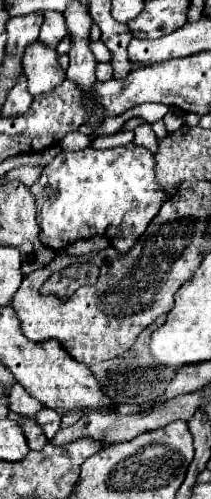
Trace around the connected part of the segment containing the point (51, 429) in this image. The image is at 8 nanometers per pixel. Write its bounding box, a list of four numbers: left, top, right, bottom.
[36,409,60,439]

